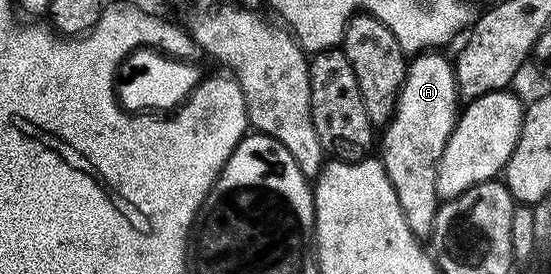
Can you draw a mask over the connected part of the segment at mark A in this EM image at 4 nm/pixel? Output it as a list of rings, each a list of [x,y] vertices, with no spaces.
[[[425,50],[411,57],[404,73],[404,81],[397,94],[396,108],[392,118],[383,129],[384,145],[379,155],[390,182],[394,186],[394,194],[398,194],[398,206],[402,206],[402,214],[406,218],[406,226],[410,226],[417,238],[431,237],[434,230],[436,211],[440,209],[441,199],[436,195],[434,178],[438,174],[438,162],[442,158],[442,150],[446,150],[446,142],[454,130],[458,119],[458,105],[462,97],[456,86],[456,70],[451,59],[444,57],[440,50]]]

